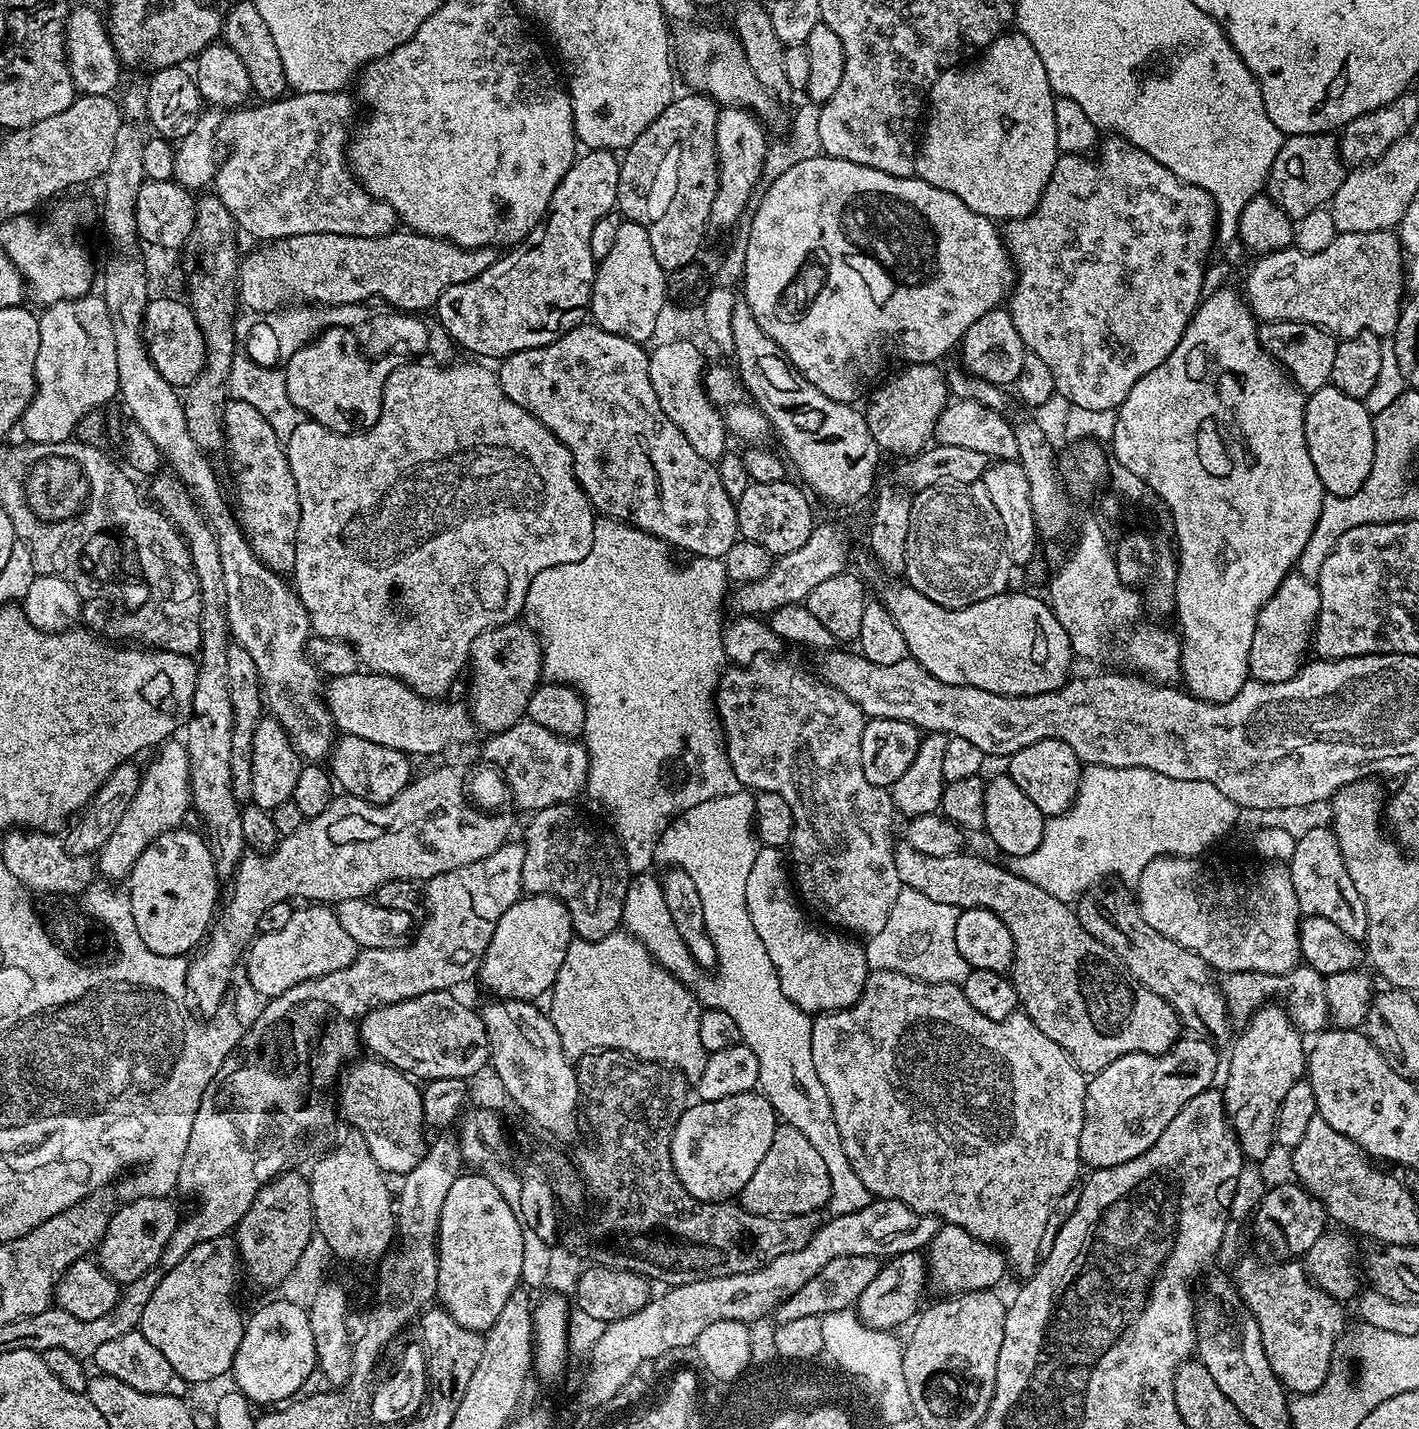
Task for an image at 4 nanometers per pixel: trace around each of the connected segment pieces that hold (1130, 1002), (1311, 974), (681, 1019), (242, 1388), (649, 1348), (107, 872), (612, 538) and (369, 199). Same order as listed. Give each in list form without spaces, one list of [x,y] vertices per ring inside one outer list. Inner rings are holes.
[[[900,842],[894,848],[894,866],[898,866],[898,878],[906,888],[926,894],[933,902],[946,902],[961,910],[966,908],[985,908],[990,910],[1010,930],[1014,938],[1014,958],[1010,969],[1010,979],[1016,987],[1016,998],[1025,1016],[1028,1016],[1078,1066],[1085,1074],[1101,1072],[1110,1062],[1131,1052],[1141,1052],[1157,1056],[1176,1045],[1182,1036],[1182,1025],[1176,1012],[1158,994],[1137,987],[1136,996],[1133,985],[1119,960],[1098,938],[1094,938],[1082,926],[1071,907],[1068,908],[1059,896],[1051,896],[1023,874],[1007,872],[980,856],[957,854],[950,857],[935,857],[919,853],[914,846]]]
[[[1297,966],[1282,974],[1226,972],[1222,976],[1222,991],[1224,1005],[1228,1008],[1228,1018],[1233,1025],[1247,1024],[1248,1019],[1269,1002],[1283,1002],[1289,1018],[1301,1033],[1319,1034],[1330,1024],[1324,977],[1318,974],[1318,970],[1307,966]]]
[[[617,930],[606,934],[606,938],[598,938],[597,940],[573,939],[572,945],[566,950],[566,958],[562,962],[562,970],[558,970],[558,978],[551,986],[551,996],[552,1008],[550,1007],[550,1015],[560,1035],[562,1050],[570,1058],[586,1056],[589,1052],[597,1050],[622,1052],[638,1060],[651,1060],[653,1064],[666,1064],[669,1068],[675,1068],[677,1072],[684,1073],[684,1077],[689,1082],[696,1081],[702,1074],[702,1070],[706,1070],[709,1053],[702,1046],[702,1038],[698,1035],[698,1018],[702,1011],[702,1005],[696,999],[695,991],[689,985],[681,982],[674,974],[667,972],[661,964],[657,964],[642,941],[627,930]]]
[[[242,1340],[238,1346],[238,1354],[234,1354],[230,1376],[231,1379],[236,1379],[235,1387],[248,1401],[261,1400],[268,1404],[264,1406],[280,1406],[291,1401],[300,1392],[302,1382],[313,1379],[318,1368],[316,1347],[314,1340],[264,1340],[264,1344],[268,1344],[268,1348],[248,1348],[248,1340]]]
[[[873,1199],[862,1210],[854,1214],[832,1216],[821,1223],[820,1228],[810,1238],[802,1250],[783,1254],[775,1258],[765,1268],[746,1274],[730,1274],[726,1278],[695,1280],[689,1284],[677,1284],[669,1287],[661,1296],[653,1295],[638,1314],[630,1318],[611,1321],[602,1338],[590,1351],[592,1361],[583,1378],[592,1381],[596,1387],[611,1387],[615,1382],[630,1378],[632,1371],[640,1365],[640,1357],[657,1361],[667,1352],[676,1352],[679,1348],[691,1349],[698,1334],[710,1326],[710,1322],[723,1320],[742,1320],[753,1322],[767,1312],[775,1313],[783,1301],[799,1290],[812,1276],[818,1274],[834,1258],[847,1256],[874,1256],[891,1258],[907,1252],[920,1252],[927,1249],[928,1243],[938,1234],[942,1221],[937,1216],[925,1212],[915,1212],[897,1200]],[[606,1352],[617,1352],[612,1359],[604,1356]]]
[[[169,738],[159,745],[156,754],[148,772],[146,768],[143,773],[141,786],[127,812],[122,814],[114,834],[110,834],[110,838],[98,853],[99,875],[101,872],[108,880],[127,881],[134,862],[140,857],[142,850],[146,850],[148,843],[167,828],[181,827],[185,823],[184,815],[190,812],[190,766],[187,747],[181,741],[179,744],[176,738]]]
[[[600,518],[594,526],[594,546],[590,546],[590,554],[586,554],[582,562],[570,562],[542,570],[530,582],[524,603],[524,612],[532,619],[531,627],[539,636],[540,647],[544,653],[543,675],[558,684],[571,684],[584,699],[586,718],[582,743],[588,750],[586,792],[616,815],[614,832],[623,847],[628,871],[632,874],[649,871],[652,859],[657,859],[658,856],[660,836],[668,829],[673,818],[690,810],[690,806],[698,806],[698,802],[710,802],[710,798],[734,794],[742,788],[728,761],[728,752],[724,748],[724,727],[720,725],[720,716],[716,712],[716,688],[720,685],[720,674],[726,664],[722,623],[720,624],[720,608],[722,612],[726,604],[726,593],[730,588],[726,566],[723,559],[698,556],[689,559],[685,568],[679,568],[672,561],[671,554],[673,555],[669,545],[657,536],[651,536],[623,520]]]
[[[347,91],[339,92],[315,92],[306,94],[297,92],[285,95],[279,100],[271,102],[257,103],[257,108],[253,106],[241,106],[229,111],[221,119],[218,129],[219,135],[224,136],[228,143],[228,157],[221,159],[218,164],[218,171],[214,181],[214,194],[230,210],[233,220],[236,222],[237,229],[241,233],[249,232],[256,239],[256,242],[271,242],[273,240],[285,240],[287,236],[297,236],[298,234],[342,234],[343,236],[387,236],[389,232],[397,231],[398,217],[394,209],[384,200],[375,200],[364,187],[360,185],[356,175],[348,166],[346,155],[346,145],[350,139],[350,128],[344,125],[344,120],[348,120],[356,112],[357,101],[348,97]]]

